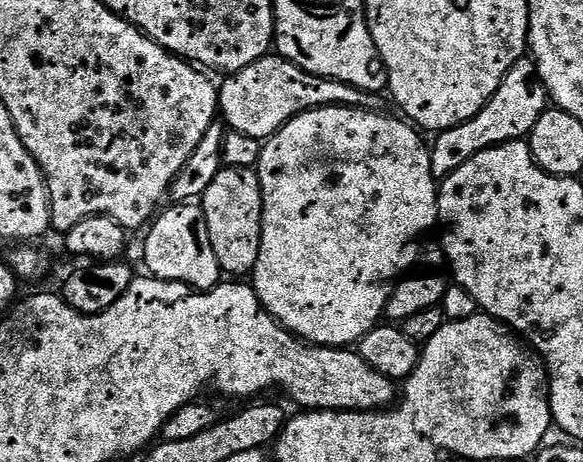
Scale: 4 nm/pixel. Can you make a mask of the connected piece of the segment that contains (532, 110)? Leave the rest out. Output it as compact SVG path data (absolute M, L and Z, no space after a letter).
M519 63L510 68L496 95L492 95L490 102L475 117L456 127L445 129L433 138L434 145L432 141L429 150L432 175L436 179L452 175L452 171L464 167L464 163L468 163L472 155L480 155L480 151L489 149L492 145L529 138L532 127L536 127L540 115L548 108L548 98L546 88L538 80L535 70L525 69L524 66L525 64Z

